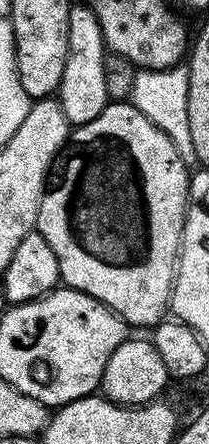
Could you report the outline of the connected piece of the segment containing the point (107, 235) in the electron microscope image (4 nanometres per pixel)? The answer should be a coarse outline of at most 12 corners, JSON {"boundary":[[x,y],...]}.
{"boundary":[[147,115],[70,132],[35,226],[126,326],[171,305],[190,166]]}

